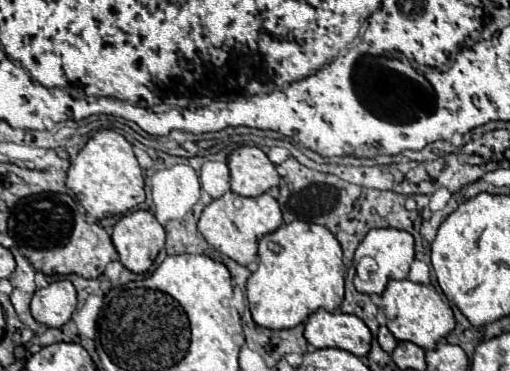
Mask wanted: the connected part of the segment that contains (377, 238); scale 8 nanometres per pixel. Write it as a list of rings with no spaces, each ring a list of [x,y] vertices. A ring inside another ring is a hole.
[[[374,228],[374,230],[370,230],[366,234],[366,238],[356,248],[354,264],[358,264],[358,260],[362,256],[372,256],[376,260],[376,264],[378,264],[378,270],[372,272],[372,276],[368,280],[360,280],[360,278],[354,276],[356,290],[364,292],[364,294],[382,294],[384,288],[386,288],[386,284],[390,280],[404,280],[404,278],[408,278],[410,264],[414,262],[414,238],[406,230],[398,230],[398,228]]]

